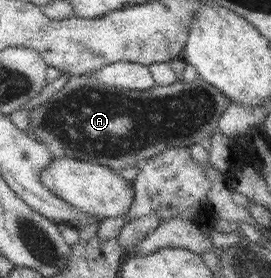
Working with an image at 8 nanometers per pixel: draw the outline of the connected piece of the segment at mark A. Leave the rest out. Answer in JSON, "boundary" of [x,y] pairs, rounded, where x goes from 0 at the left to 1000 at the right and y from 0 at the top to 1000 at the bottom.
{"boundary":[[[247,263],[247,302],[159,378],[111,403],[100,482],[170,518],[196,565],[255,565],[376,590],[432,619],[520,594],[550,565],[631,529],[701,529],[793,475],[815,414],[852,360],[801,317],[734,284],[723,295],[657,291],[631,306],[576,306],[550,324],[454,324],[365,302],[351,281]]]}

